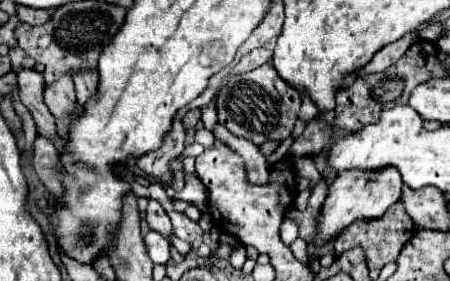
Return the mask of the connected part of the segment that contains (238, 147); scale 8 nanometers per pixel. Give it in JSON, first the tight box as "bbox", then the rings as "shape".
{"bbox":[215,125,269,185],"shape":[[[217,125],[215,137],[217,137],[219,141],[223,141],[227,147],[231,147],[233,151],[237,151],[237,153],[245,159],[247,177],[249,177],[251,183],[255,183],[255,185],[265,185],[265,183],[269,183],[269,167],[267,167],[267,163],[265,163],[263,153],[259,151],[259,147],[257,147],[255,143],[251,143],[249,139],[235,137],[235,135],[229,133],[223,125]]]}

